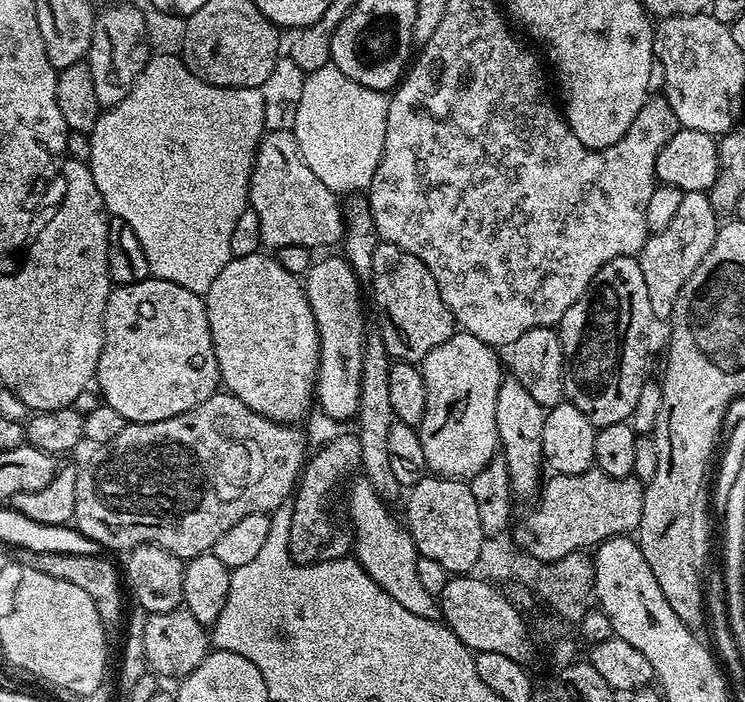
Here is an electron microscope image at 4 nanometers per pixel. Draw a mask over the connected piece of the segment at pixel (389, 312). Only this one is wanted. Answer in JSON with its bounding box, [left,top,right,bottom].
[370,243,457,362]

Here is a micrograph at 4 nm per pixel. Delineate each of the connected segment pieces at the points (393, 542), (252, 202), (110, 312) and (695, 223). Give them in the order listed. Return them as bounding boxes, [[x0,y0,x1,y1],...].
[[348,478,442,620],[248,131,344,250],[94,278,220,424],[638,192,718,321]]

